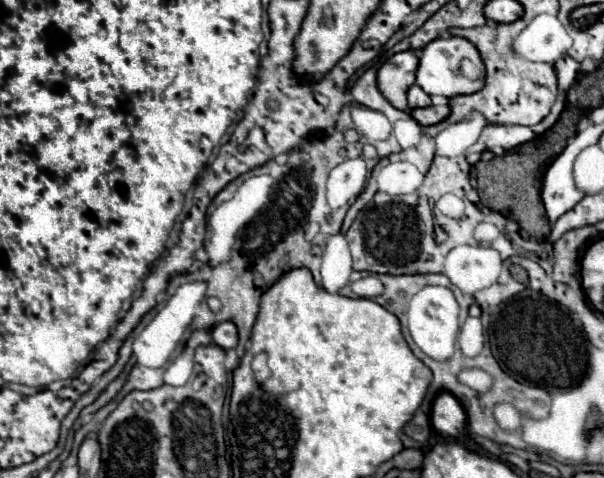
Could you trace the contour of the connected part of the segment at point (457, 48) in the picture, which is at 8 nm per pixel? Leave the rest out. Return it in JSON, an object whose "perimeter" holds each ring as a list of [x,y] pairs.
{"perimeter":[[[436,38],[430,44],[426,44],[422,48],[422,56],[420,56],[420,64],[418,64],[418,72],[416,72],[416,84],[422,86],[422,90],[430,96],[434,94],[444,94],[444,96],[456,96],[456,94],[472,94],[476,90],[482,88],[484,80],[470,80],[468,76],[462,74],[462,62],[470,60],[480,72],[484,72],[484,64],[480,60],[478,50],[474,48],[474,44],[470,44],[464,38]]]}

